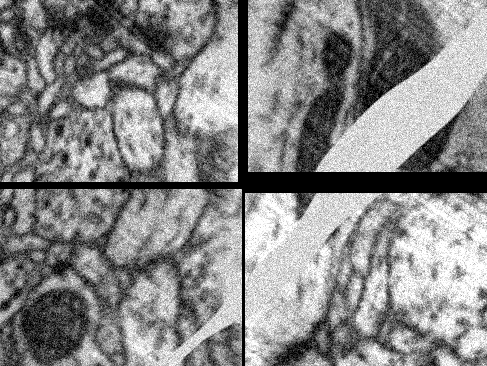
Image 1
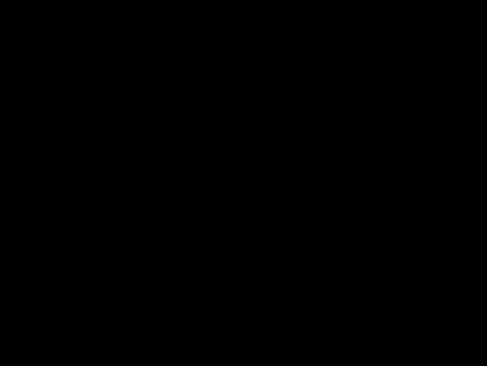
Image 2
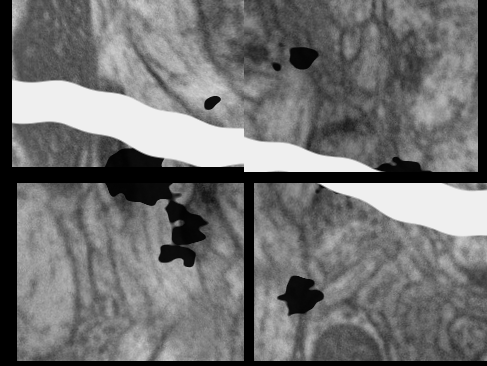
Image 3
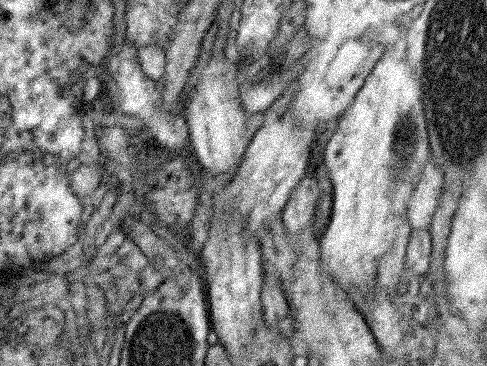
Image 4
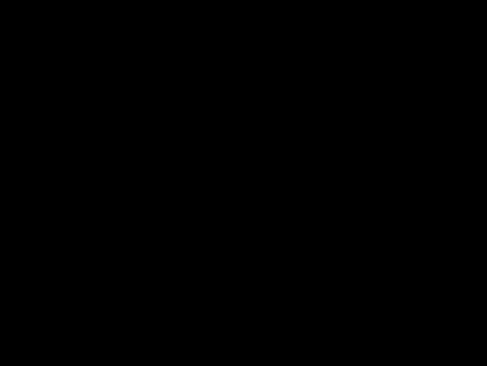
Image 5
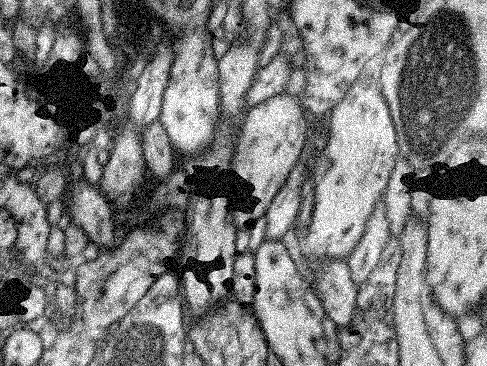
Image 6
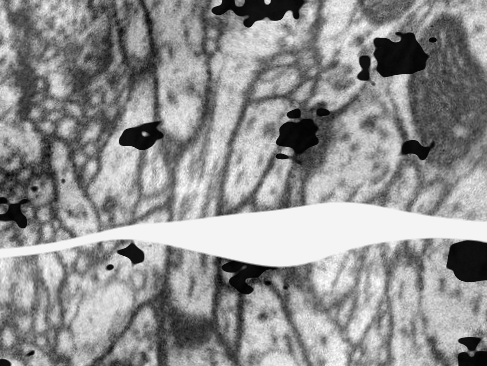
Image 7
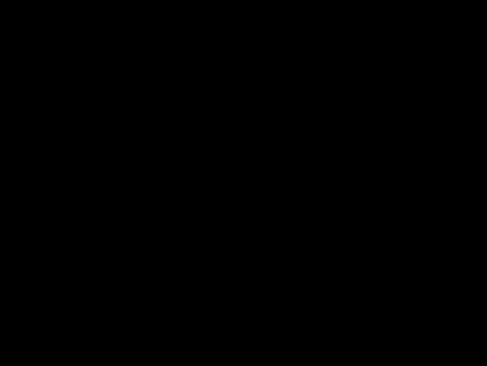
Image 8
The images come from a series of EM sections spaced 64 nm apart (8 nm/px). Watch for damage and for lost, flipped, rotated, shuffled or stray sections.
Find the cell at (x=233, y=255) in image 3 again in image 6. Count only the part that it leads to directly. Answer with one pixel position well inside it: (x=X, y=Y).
(x=282, y=214)

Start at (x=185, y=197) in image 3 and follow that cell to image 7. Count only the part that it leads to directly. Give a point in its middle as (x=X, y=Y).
(x=364, y=146)

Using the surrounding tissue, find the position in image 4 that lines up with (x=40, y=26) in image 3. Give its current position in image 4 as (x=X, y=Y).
(x=481, y=58)

